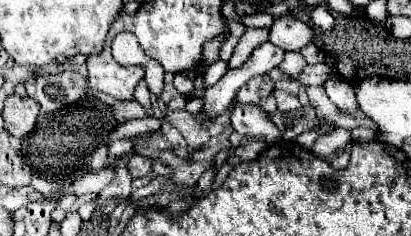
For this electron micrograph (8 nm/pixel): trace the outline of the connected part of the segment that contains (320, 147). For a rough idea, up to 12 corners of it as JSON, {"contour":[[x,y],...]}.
{"contour":[[334,128],[322,134],[312,152],[328,158],[350,144],[350,132]]}

